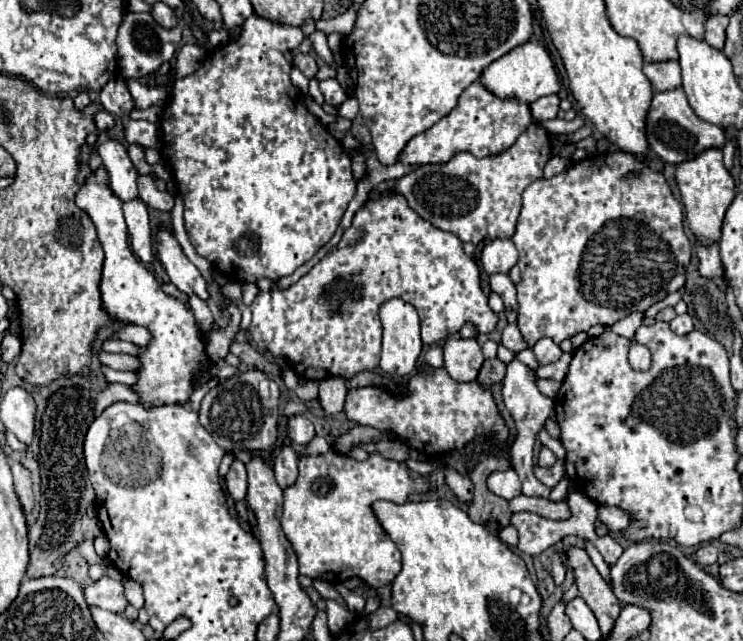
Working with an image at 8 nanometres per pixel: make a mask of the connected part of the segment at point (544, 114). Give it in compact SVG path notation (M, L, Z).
M557 94L543 96L543 98L535 100L529 108L531 108L531 116L533 116L535 120L557 118L557 112L559 112L559 96L557 96Z

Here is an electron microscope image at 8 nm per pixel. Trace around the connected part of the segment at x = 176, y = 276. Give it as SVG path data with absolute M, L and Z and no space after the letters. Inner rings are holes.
M159 232L157 236L157 252L159 252L159 260L165 266L171 282L185 292L187 296L199 296L201 300L209 300L209 290L207 290L207 282L201 276L201 272L195 268L193 262L189 262L189 258L183 254L179 242L175 240L173 234L169 232Z

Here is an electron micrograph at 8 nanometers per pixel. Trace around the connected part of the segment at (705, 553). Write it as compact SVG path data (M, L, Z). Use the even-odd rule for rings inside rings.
M705 544L695 552L695 562L701 566L709 566L717 562L717 548L713 544Z

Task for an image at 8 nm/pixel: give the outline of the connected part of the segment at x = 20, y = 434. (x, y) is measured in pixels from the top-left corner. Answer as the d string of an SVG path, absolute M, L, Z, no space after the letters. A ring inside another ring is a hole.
M11 388L1 402L1 422L21 442L31 444L35 436L35 412L37 404L23 388Z

